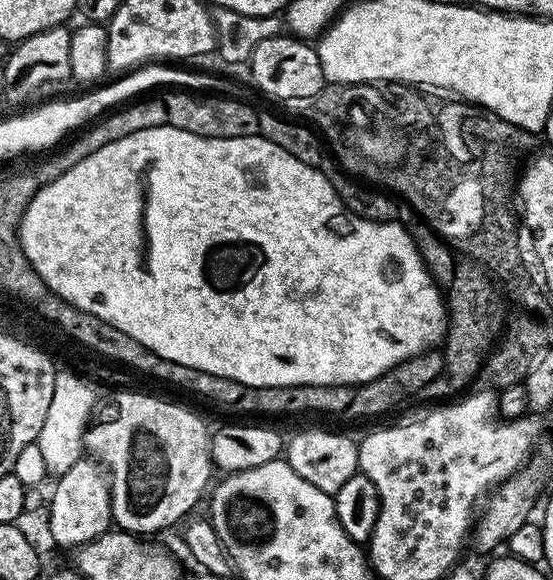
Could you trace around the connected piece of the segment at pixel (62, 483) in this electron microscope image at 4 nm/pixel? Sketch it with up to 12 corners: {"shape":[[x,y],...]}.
{"shape":[[83,457],[57,476],[50,535],[77,549],[111,530],[110,480]]}

